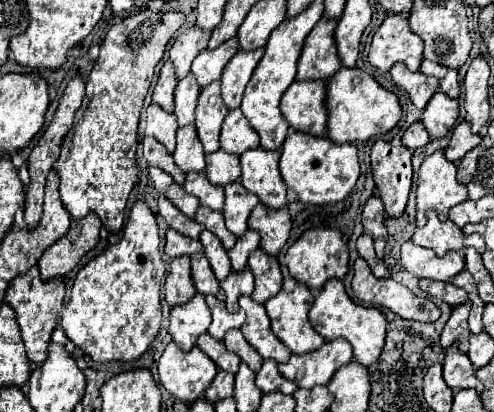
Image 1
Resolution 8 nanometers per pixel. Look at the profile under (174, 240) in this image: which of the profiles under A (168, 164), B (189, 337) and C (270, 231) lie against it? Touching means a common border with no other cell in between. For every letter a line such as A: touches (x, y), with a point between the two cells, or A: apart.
A: apart
B: apart
C: apart

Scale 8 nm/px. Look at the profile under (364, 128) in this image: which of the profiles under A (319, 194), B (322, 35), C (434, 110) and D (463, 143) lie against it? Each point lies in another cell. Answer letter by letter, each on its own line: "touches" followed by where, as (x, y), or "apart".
A: touches (337, 142)
B: touches (335, 72)
C: apart
D: apart

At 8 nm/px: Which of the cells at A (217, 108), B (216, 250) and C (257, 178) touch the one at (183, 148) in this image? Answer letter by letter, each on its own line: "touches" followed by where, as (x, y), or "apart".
A: touches (199, 138)
B: apart
C: apart

